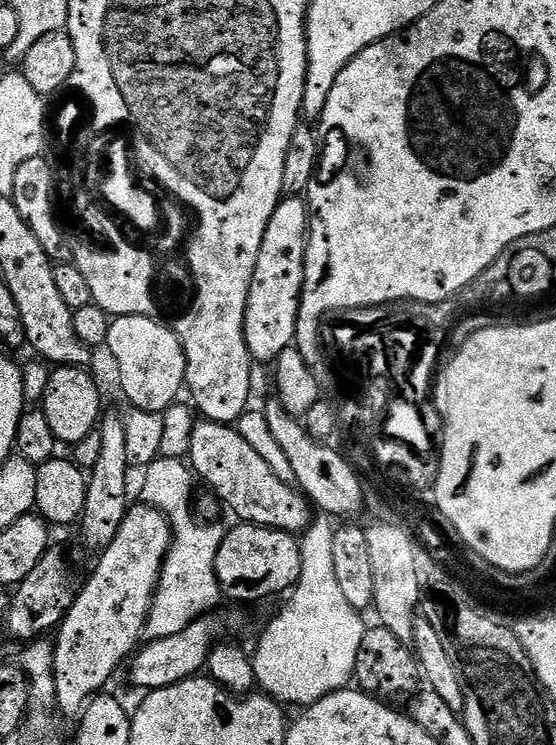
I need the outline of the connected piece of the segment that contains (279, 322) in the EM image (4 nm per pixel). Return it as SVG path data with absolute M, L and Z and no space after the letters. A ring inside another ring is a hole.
M284 198L281 199L280 205L274 210L274 214L270 218L270 222L266 226L266 234L262 238L262 250L258 250L258 266L254 266L254 276L250 282L250 294L246 298L246 318L244 319L244 337L246 338L246 346L250 350L253 361L257 365L271 365L280 357L282 350L293 347L296 338L296 323L298 322L298 314L300 313L300 295L304 289L304 259L306 258L306 250L308 249L308 230L310 227L310 213L307 203L300 198Z

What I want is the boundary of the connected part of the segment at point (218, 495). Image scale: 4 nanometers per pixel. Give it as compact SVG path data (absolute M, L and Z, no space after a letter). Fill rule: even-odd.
M205 419L193 423L186 460L193 473L212 487L211 495L223 507L225 504L237 516L237 521L293 534L304 534L311 527L314 508L308 497L299 487L278 478L278 474L270 470L266 458L242 438L239 427Z

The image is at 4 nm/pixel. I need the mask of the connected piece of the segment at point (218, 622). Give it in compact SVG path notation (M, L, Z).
M224 612L221 616L212 615L216 614L199 616L194 622L190 622L190 626L186 626L186 630L178 630L178 634L149 639L147 641L149 644L145 643L131 659L133 686L144 688L145 693L150 693L159 688L174 686L183 680L199 677L205 671L208 656L211 655L218 641L227 637L224 636L227 632L236 632L244 624L244 616L240 612Z

